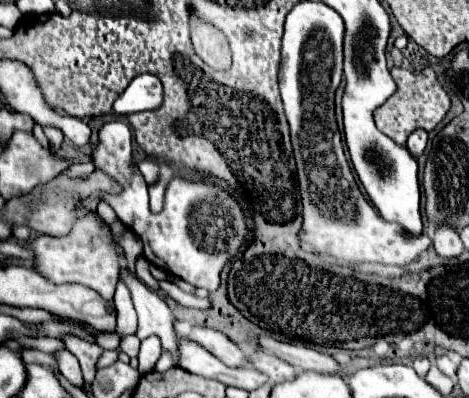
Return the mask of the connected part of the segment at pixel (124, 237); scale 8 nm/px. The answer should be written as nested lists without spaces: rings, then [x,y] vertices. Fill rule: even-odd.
[[[126,230],[120,237],[117,237],[116,240],[126,255],[128,270],[135,275],[136,259],[143,254],[142,242],[140,242],[138,236],[131,230]]]

